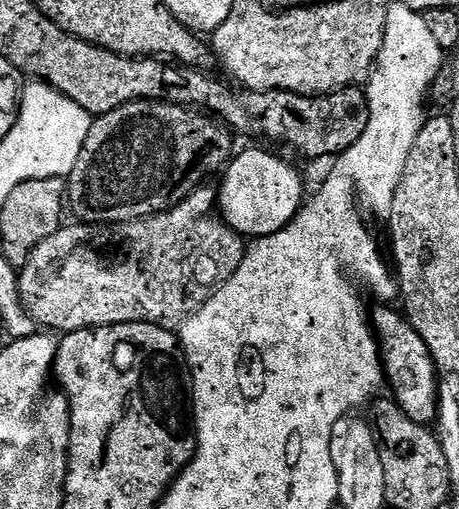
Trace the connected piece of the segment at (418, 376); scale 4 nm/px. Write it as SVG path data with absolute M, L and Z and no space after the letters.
M377 307L371 311L371 326L383 356L385 378L392 398L396 400L403 413L419 424L429 425L437 418L439 406L439 372L423 337L400 310L393 307Z

